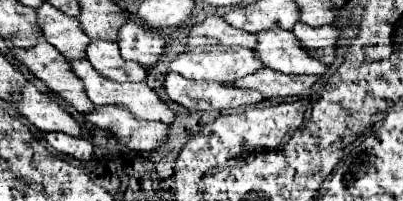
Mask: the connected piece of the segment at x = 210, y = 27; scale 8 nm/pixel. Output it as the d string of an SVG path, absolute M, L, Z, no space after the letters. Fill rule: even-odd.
M208 17L204 23L192 27L188 33L188 45L200 47L200 45L240 45L254 49L256 47L256 35L246 33L242 29L236 29L224 21L224 17Z

